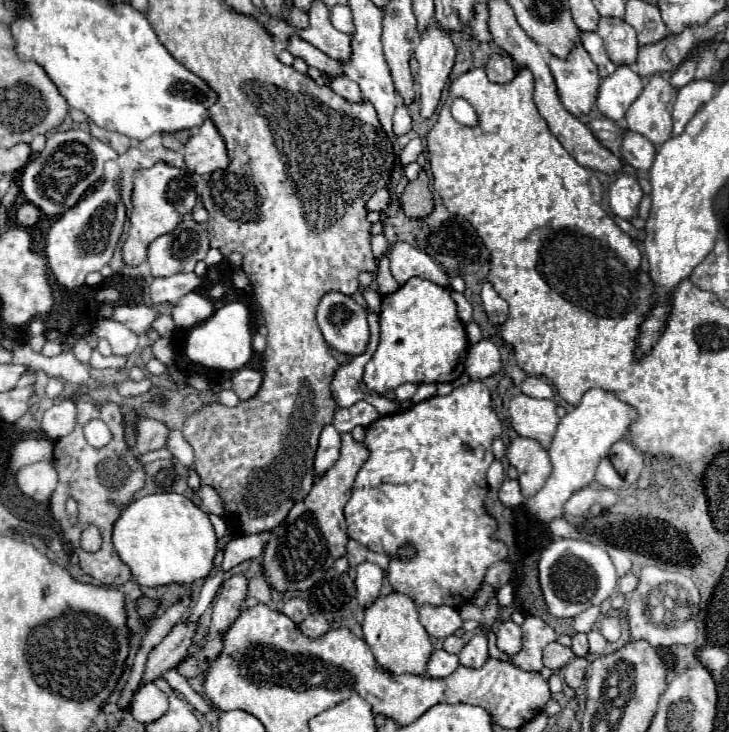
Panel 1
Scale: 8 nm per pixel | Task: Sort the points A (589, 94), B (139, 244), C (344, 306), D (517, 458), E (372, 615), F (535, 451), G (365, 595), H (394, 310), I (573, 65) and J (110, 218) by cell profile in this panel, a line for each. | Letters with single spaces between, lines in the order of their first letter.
A I
B
C
D F
E
G
H
J

